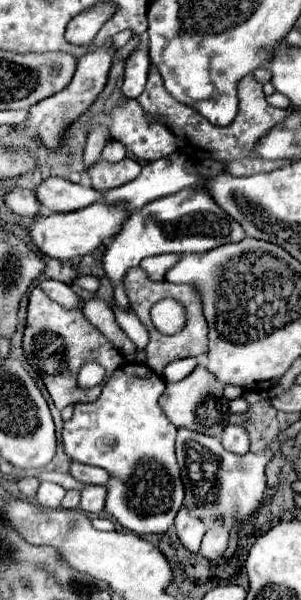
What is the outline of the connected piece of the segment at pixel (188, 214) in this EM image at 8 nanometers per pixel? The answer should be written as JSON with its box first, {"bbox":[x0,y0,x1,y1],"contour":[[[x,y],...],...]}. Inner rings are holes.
{"bbox":[103,189,245,309],"contour":[[[185,189],[179,191],[177,195],[157,199],[133,211],[125,219],[121,231],[115,237],[111,237],[109,243],[105,243],[103,269],[115,289],[117,305],[127,309],[129,299],[125,293],[123,279],[129,269],[139,267],[141,259],[149,255],[161,255],[161,253],[207,253],[215,247],[227,243],[239,243],[243,239],[245,239],[245,231],[241,229],[241,225],[233,221],[221,207],[217,207],[203,189]]]}

